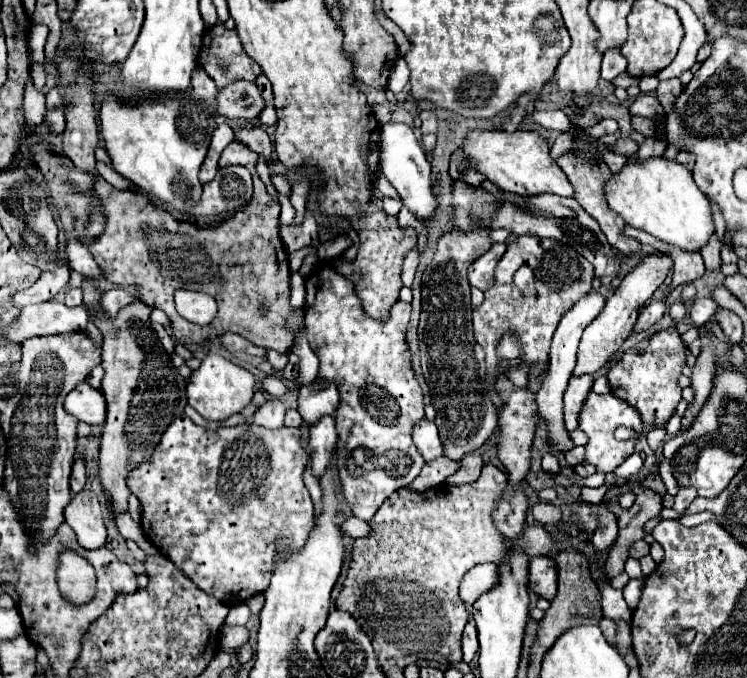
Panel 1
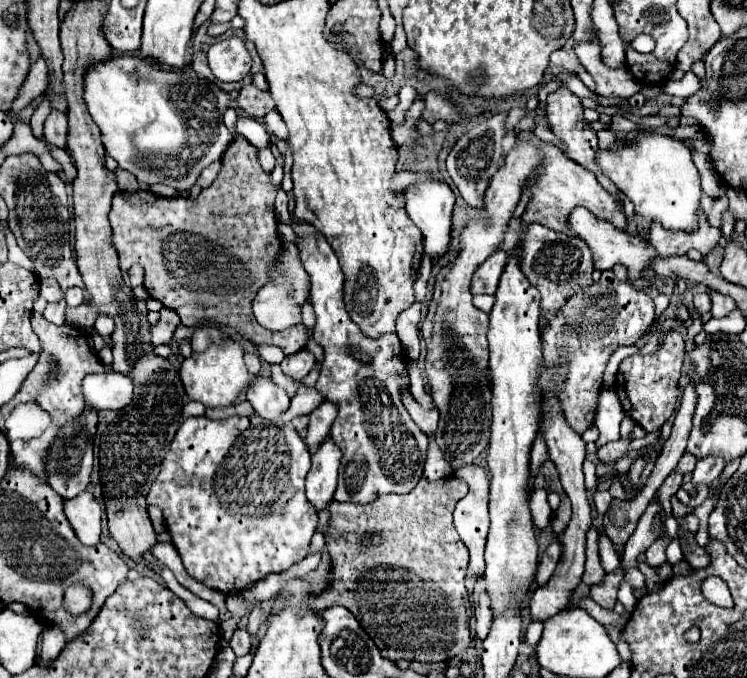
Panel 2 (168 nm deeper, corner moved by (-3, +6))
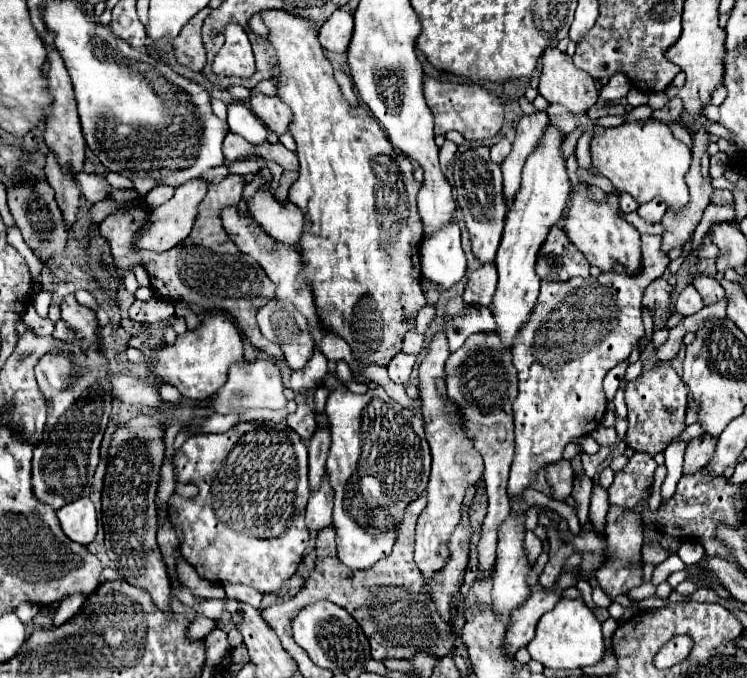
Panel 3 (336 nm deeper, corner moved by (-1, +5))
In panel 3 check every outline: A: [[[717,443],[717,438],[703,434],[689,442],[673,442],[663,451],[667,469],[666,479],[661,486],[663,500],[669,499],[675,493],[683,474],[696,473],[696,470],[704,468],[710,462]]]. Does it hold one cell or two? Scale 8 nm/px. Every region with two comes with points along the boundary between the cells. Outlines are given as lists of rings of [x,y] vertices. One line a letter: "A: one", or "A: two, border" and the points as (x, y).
A: two, border (689, 442), (686, 445), (682, 459), (683, 473)

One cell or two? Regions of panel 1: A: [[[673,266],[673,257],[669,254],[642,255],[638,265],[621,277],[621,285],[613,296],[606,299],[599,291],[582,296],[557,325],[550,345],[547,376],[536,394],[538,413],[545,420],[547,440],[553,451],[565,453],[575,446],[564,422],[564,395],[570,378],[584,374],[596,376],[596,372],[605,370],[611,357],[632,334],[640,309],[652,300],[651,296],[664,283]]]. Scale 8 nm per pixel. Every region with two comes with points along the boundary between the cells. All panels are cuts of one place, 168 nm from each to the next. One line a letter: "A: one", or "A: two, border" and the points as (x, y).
A: two, border (606, 299), (598, 315), (582, 332), (577, 346), (577, 360), (571, 370), (572, 376)

